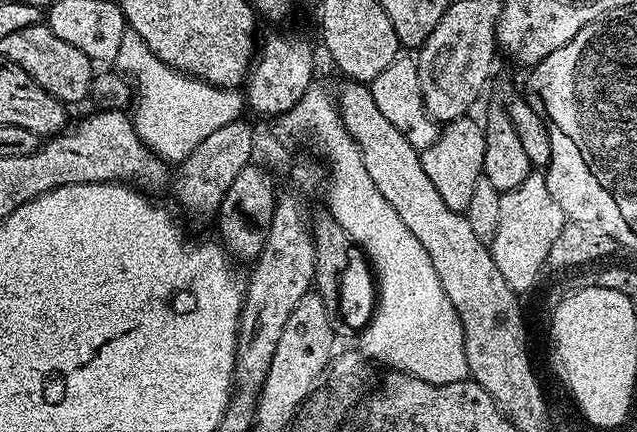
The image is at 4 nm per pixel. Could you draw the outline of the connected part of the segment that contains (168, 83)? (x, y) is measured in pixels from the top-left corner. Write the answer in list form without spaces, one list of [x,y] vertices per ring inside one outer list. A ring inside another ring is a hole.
[[[128,27],[121,39],[114,68],[129,79],[137,96],[133,101],[133,120],[135,130],[152,153],[164,162],[181,163],[202,141],[209,139],[213,131],[225,127],[240,116],[241,97],[238,92],[225,91],[220,85],[211,85],[200,77],[191,77],[188,73],[179,73],[169,67],[133,31]]]

